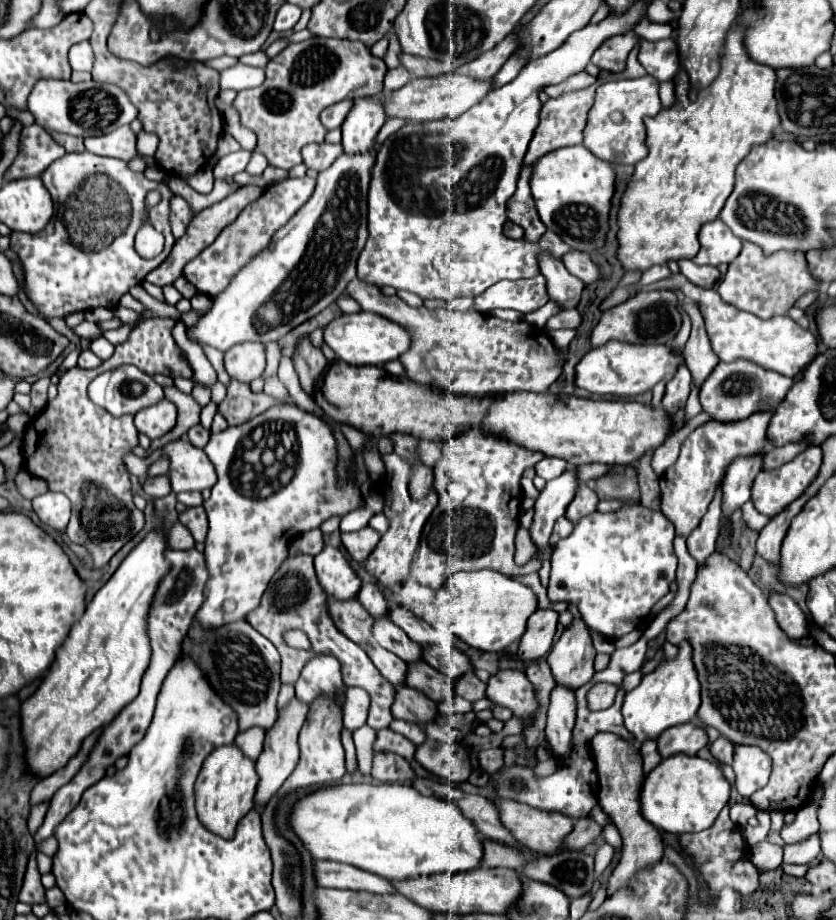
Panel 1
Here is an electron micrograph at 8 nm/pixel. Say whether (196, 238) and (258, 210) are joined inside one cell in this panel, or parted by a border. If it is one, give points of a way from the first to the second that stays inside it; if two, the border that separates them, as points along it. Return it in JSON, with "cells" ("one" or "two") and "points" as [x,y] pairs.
{"cells":"two","points":[[194,258],[202,250],[210,246],[218,237],[218,234],[228,224],[234,222],[238,214],[264,192]]}

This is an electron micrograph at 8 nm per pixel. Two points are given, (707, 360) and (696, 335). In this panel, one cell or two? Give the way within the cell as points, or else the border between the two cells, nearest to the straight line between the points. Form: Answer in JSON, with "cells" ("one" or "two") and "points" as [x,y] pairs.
{"cells":"one","points":[[694,350]]}

